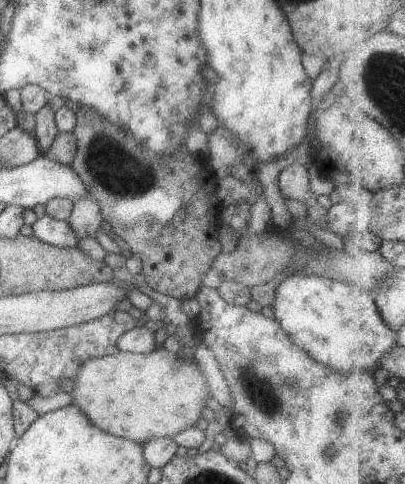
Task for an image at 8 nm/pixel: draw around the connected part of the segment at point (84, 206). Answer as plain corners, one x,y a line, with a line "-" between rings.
84,197
73,203
73,209
67,221
80,240
84,237
96,236
101,231
104,220
96,200
92,197

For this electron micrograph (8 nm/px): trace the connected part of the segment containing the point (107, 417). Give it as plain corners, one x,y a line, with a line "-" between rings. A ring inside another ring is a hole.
165,347
154,349
149,353
118,351
103,357
91,358
85,362
81,371
72,380
75,381
75,388
71,392
75,398
73,404
80,406
98,428
114,436
122,436
139,443
173,437
185,428
194,427
194,424
200,420
204,408
214,406
206,377
197,360
184,359
184,355
172,353

